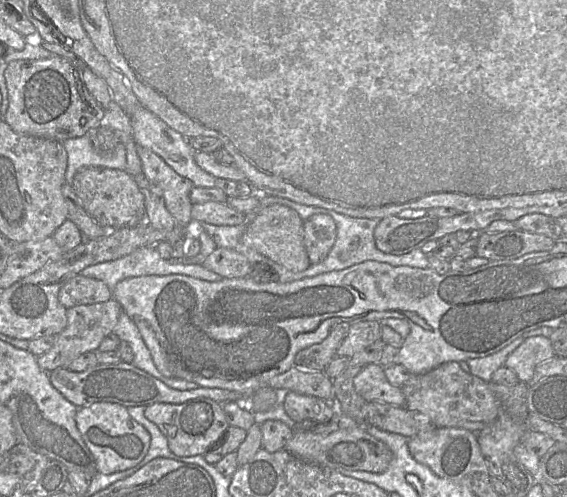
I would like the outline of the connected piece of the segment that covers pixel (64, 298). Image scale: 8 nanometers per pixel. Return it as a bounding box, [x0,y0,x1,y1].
[58,275,112,307]

